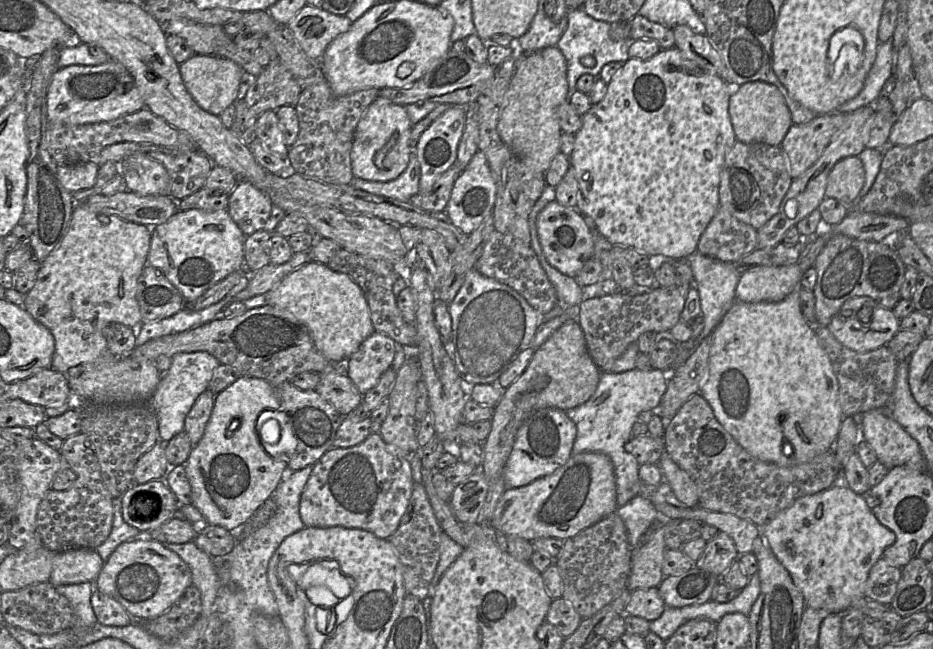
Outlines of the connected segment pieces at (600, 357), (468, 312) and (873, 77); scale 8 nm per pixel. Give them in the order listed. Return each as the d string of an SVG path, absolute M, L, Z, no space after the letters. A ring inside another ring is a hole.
M676 276L676 283L669 287L635 285L629 290L617 290L582 300L577 308L577 322L584 333L589 355L600 373L610 371L614 361L630 344L637 342L644 332L669 334L670 329L679 321L692 285L691 281Z
M475 268L468 271L463 285L448 304L448 310L452 332L450 340L445 343L445 349L462 380L470 386L477 384L498 386L501 375L509 369L522 351L530 347L542 321L542 315L518 292L506 284L482 275Z
M888 40L885 43L880 43L875 62L868 73L860 93L842 104L837 111L849 113L874 103L880 95L885 82L893 73L894 50L891 40Z

